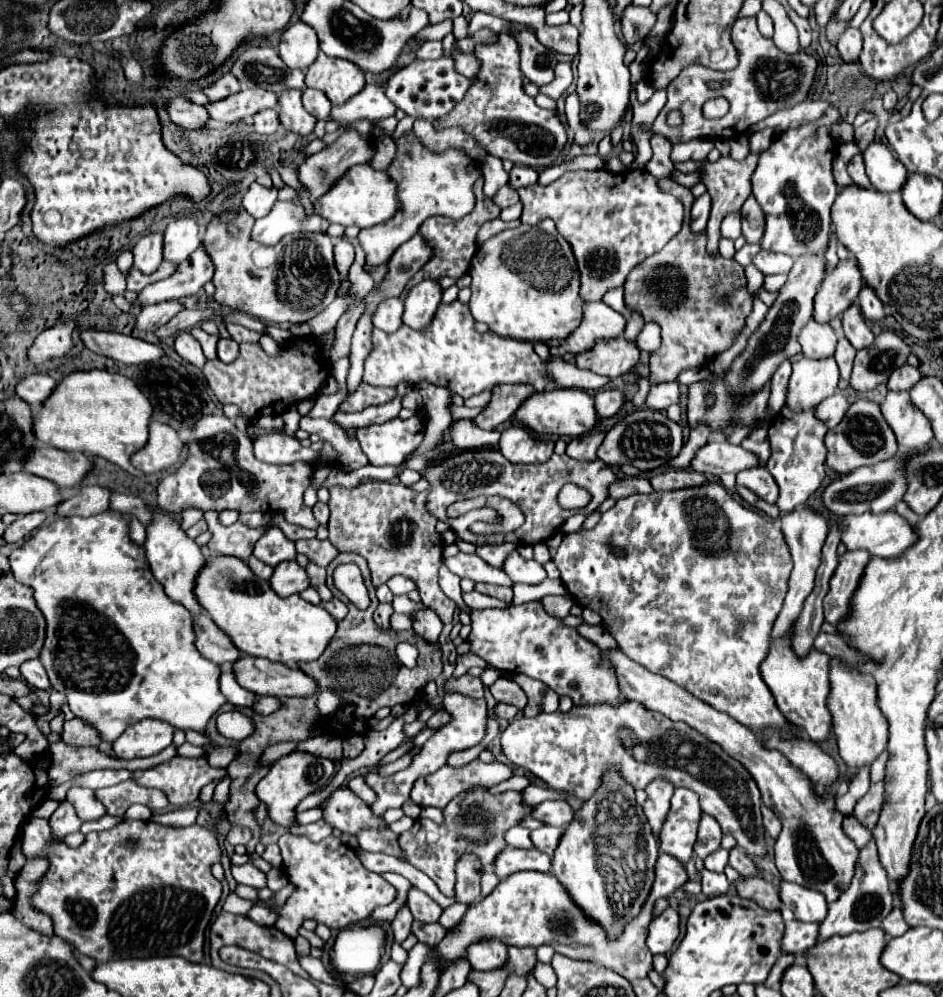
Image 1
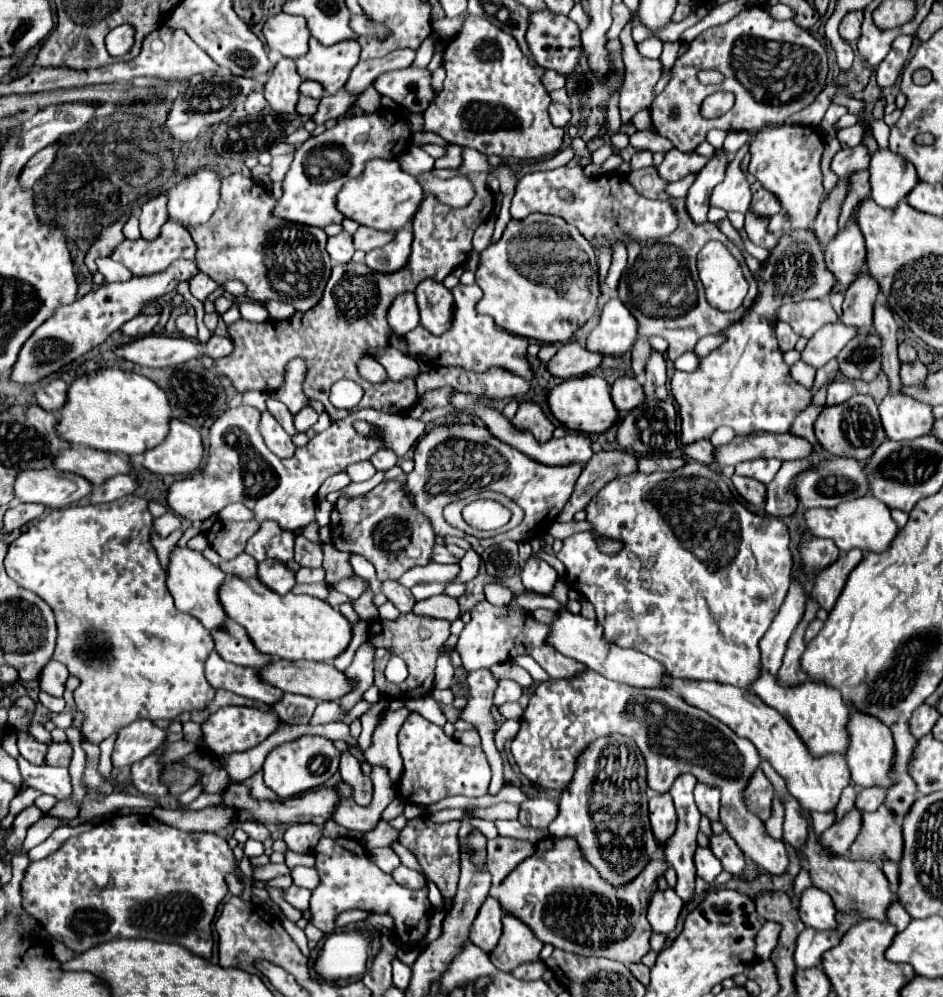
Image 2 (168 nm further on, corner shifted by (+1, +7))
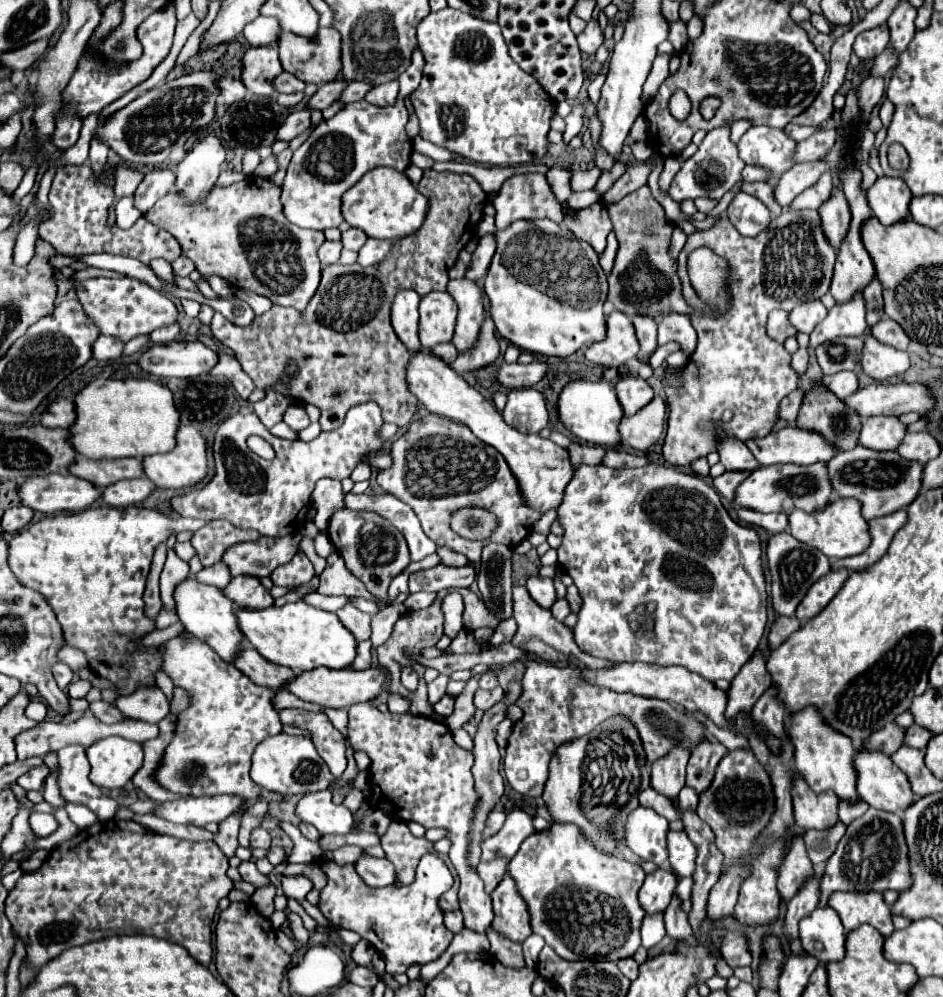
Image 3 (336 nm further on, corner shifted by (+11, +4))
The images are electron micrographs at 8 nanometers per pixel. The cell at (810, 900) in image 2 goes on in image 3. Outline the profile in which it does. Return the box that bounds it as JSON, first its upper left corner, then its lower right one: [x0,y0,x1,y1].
[799,907,845,965]

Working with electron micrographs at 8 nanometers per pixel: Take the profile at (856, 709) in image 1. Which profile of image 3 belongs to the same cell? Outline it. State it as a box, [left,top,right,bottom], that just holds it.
[855,749,915,813]

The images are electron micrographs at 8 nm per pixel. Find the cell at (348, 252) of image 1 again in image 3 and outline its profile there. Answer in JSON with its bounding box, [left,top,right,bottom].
[319,241,341,265]

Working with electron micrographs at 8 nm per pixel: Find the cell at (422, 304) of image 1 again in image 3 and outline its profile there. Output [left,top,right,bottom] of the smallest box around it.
[419,291,457,349]

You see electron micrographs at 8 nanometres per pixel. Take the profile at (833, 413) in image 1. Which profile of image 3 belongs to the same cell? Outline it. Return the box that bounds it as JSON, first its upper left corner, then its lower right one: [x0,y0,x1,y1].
[823,371,859,399]

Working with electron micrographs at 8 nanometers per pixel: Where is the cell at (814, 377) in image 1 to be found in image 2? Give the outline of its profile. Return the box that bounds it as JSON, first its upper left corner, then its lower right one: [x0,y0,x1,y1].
[801,322,857,370]

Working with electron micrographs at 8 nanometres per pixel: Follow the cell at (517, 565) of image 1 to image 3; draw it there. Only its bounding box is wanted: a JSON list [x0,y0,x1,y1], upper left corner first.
[527,575,557,609]

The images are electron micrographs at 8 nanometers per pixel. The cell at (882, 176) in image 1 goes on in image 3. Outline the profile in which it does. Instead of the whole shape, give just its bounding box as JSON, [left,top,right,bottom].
[867,177,911,225]

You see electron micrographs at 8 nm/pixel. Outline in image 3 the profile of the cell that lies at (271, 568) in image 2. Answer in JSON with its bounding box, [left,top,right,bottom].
[223,575,273,609]

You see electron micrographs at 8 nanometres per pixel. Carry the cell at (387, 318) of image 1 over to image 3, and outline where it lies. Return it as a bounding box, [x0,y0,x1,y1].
[391,291,421,353]

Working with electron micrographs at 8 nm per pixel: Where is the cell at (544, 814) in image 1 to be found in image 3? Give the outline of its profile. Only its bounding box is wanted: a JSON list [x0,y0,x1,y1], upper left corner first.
[481,809,535,861]

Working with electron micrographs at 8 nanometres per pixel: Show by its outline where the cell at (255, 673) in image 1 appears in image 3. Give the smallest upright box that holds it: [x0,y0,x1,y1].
[287,667,387,709]

